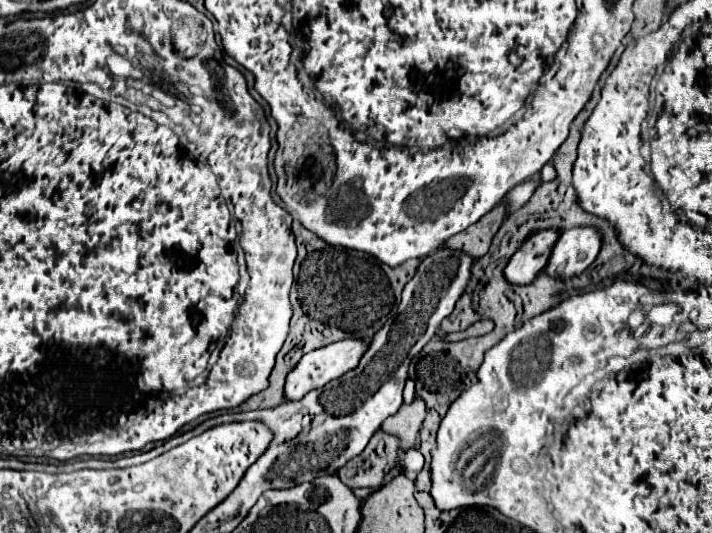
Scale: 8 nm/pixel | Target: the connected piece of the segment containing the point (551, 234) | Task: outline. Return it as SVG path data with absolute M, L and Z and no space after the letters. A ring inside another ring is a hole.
M540 231L534 233L522 247L512 255L504 269L504 277L512 285L528 285L534 281L534 277L544 269L548 263L548 255L552 251L552 245L558 239L558 231Z

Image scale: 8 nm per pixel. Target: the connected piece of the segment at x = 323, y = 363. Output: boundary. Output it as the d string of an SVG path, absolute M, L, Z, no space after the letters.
M344 339L344 341L336 341L336 343L330 343L326 347L320 347L320 349L314 349L310 353L306 353L300 359L300 363L288 373L286 383L284 383L284 397L288 401L302 399L308 391L324 387L326 383L342 377L346 371L350 371L350 369L354 369L358 365L364 351L366 351L366 343L362 343L358 339Z

